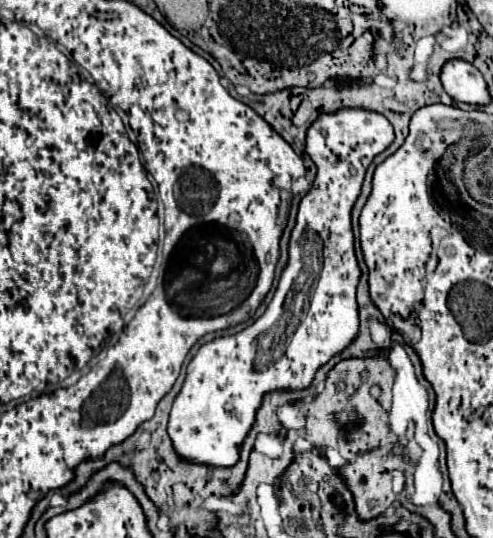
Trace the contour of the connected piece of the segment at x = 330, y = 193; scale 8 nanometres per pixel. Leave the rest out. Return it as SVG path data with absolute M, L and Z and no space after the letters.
M339 109L335 113L323 113L307 129L305 153L317 167L315 181L307 195L299 203L295 227L289 237L289 259L279 277L273 299L265 313L255 319L247 329L235 335L217 337L199 347L195 357L187 365L185 383L173 401L169 417L169 437L175 451L191 461L205 465L231 467L239 459L239 445L253 425L255 411L261 405L263 393L271 389L305 389L311 385L315 371L327 363L335 353L343 351L357 335L359 315L355 289L361 277L357 265L353 231L351 231L351 209L357 201L363 185L365 171L375 155L385 151L393 141L391 123L377 111L367 109Z

